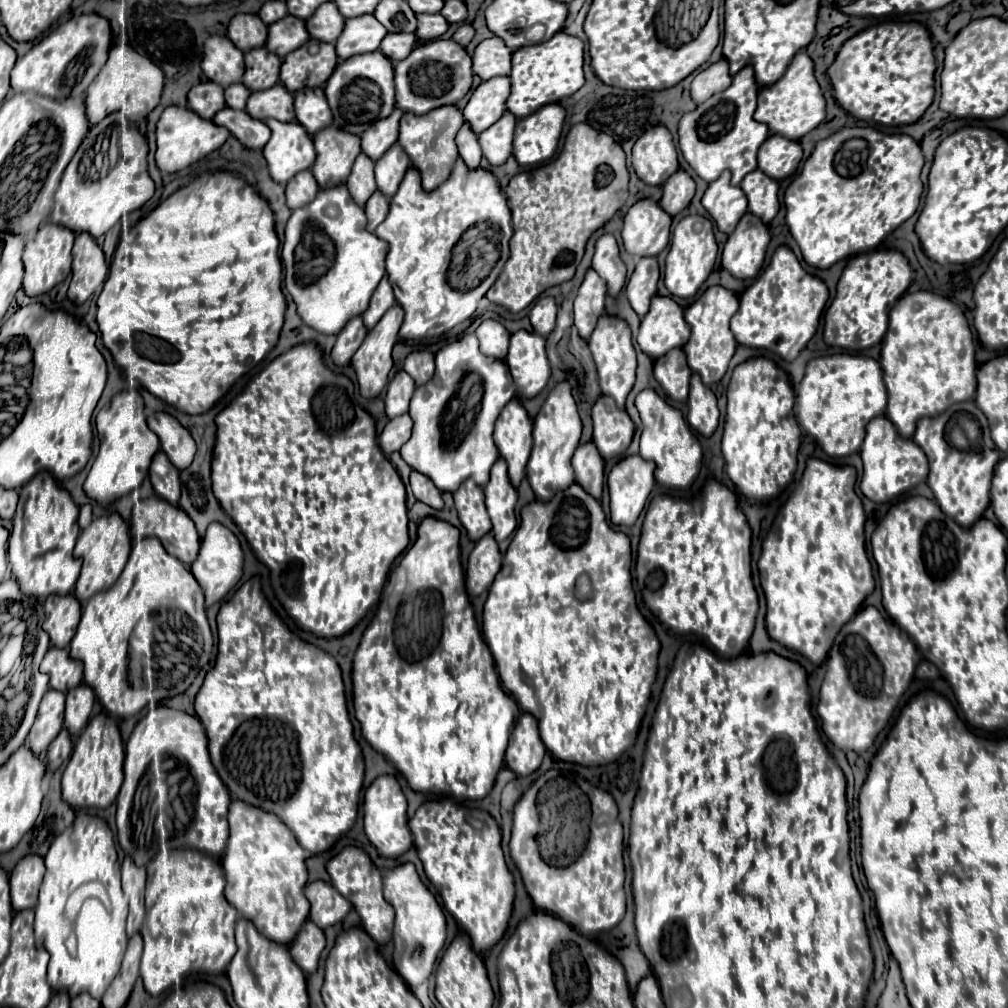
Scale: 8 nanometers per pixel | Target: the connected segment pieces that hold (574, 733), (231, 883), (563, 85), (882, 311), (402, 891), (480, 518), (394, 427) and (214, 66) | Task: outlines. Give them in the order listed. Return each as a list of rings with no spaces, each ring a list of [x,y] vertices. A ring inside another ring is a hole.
[[[572,483],[570,487],[556,491],[550,501],[532,501],[526,507],[522,507],[520,525],[512,535],[510,547],[504,555],[502,569],[498,571],[498,577],[494,579],[494,585],[490,585],[490,589],[488,589],[488,599],[484,603],[482,629],[484,629],[486,643],[488,643],[488,647],[494,655],[496,669],[498,669],[498,675],[502,679],[502,685],[518,701],[522,711],[528,711],[538,719],[540,737],[542,737],[546,749],[556,759],[572,761],[572,763],[580,763],[580,765],[602,765],[602,763],[614,761],[636,739],[640,721],[642,721],[644,711],[646,711],[646,703],[650,699],[652,685],[656,681],[660,643],[658,643],[658,637],[656,637],[654,629],[640,615],[640,611],[636,607],[632,579],[630,579],[630,563],[632,563],[632,559],[630,559],[630,541],[628,541],[628,537],[624,533],[614,531],[608,525],[600,503],[594,497],[590,497],[578,483]],[[580,575],[588,575],[590,583],[592,583],[592,589],[594,589],[594,595],[586,601],[576,597],[576,581],[578,581]]]
[[[246,801],[230,803],[228,823],[228,847],[220,859],[226,873],[224,895],[242,917],[254,923],[258,933],[274,943],[288,945],[310,911],[310,903],[304,897],[304,885],[308,881],[306,853],[302,853],[302,845],[298,845],[296,837],[274,813],[246,805]]]
[[[564,31],[554,33],[550,41],[526,45],[512,53],[512,93],[506,101],[508,111],[516,117],[526,117],[546,103],[556,103],[562,97],[576,93],[584,85],[584,43]]]
[[[880,249],[858,253],[848,259],[826,315],[824,341],[842,349],[868,349],[882,341],[888,329],[888,311],[898,297],[902,297],[912,281],[912,267],[908,259],[896,249]]]
[[[410,861],[384,869],[382,877],[384,877],[382,879],[384,897],[392,903],[396,913],[394,929],[392,929],[394,967],[398,975],[408,983],[408,987],[416,987],[430,977],[430,973],[434,971],[438,953],[444,947],[444,941],[446,941],[444,911],[438,905],[436,897],[430,893],[430,889],[422,883],[420,875],[416,873],[416,867]]]
[[[464,481],[456,491],[454,491],[454,505],[458,509],[458,517],[460,523],[466,527],[470,539],[478,541],[482,535],[486,535],[492,525],[490,525],[490,517],[486,513],[486,505],[484,505],[484,495],[482,495],[482,487],[474,481]]]
[[[408,413],[390,419],[388,425],[384,427],[384,431],[378,437],[378,443],[384,451],[384,455],[390,455],[392,451],[400,451],[402,445],[410,439],[412,427],[414,427],[414,421],[410,421]]]
[[[212,35],[204,43],[202,71],[210,81],[222,87],[242,81],[244,75],[242,51],[226,35]]]

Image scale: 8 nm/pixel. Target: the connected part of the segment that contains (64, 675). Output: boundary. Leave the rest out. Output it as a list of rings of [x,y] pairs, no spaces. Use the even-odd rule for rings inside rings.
[[[50,647],[42,659],[40,671],[48,671],[50,687],[62,693],[82,683],[82,663],[74,661],[68,649]]]

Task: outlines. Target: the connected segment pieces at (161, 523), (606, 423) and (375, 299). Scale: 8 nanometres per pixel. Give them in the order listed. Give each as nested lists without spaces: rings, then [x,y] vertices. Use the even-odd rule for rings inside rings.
[[[162,497],[138,499],[134,503],[132,515],[130,515],[130,531],[134,537],[150,537],[150,535],[158,537],[164,543],[166,551],[178,557],[186,565],[190,565],[198,555],[200,537],[198,537],[198,531],[194,529],[194,521],[190,521],[190,517],[186,517],[186,513],[178,509],[178,505],[170,505],[168,501],[162,501]]]
[[[600,395],[592,405],[594,443],[604,459],[622,457],[634,435],[634,423],[626,409],[618,409],[612,397]]]
[[[384,277],[384,279],[378,283],[376,291],[372,293],[372,299],[370,299],[368,309],[362,313],[364,325],[366,325],[368,329],[372,329],[372,327],[380,321],[380,317],[386,313],[386,309],[390,309],[394,303],[396,303],[396,299],[394,299],[392,287],[390,287],[388,279]]]

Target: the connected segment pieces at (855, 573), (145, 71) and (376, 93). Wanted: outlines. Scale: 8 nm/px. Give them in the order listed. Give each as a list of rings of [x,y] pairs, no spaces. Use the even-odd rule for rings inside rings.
[[[808,459],[806,469],[788,495],[784,505],[780,505],[772,527],[762,543],[762,555],[758,561],[760,585],[766,595],[766,627],[772,639],[780,645],[800,651],[812,663],[822,663],[828,649],[834,643],[840,627],[850,621],[850,617],[860,609],[864,597],[872,593],[872,565],[864,547],[864,509],[862,499],[854,491],[856,471],[850,465],[832,465],[820,459]]]
[[[114,41],[108,49],[108,59],[102,65],[100,73],[88,87],[86,93],[86,115],[90,125],[98,123],[104,115],[120,111],[126,103],[130,111],[136,111],[136,123],[142,123],[152,107],[158,105],[160,93],[164,87],[164,73],[148,57],[140,55],[128,41]]]
[[[382,51],[362,53],[358,57],[350,57],[350,61],[340,61],[326,81],[324,91],[334,115],[334,123],[344,131],[360,135],[372,121],[390,115],[396,105],[392,61]]]

